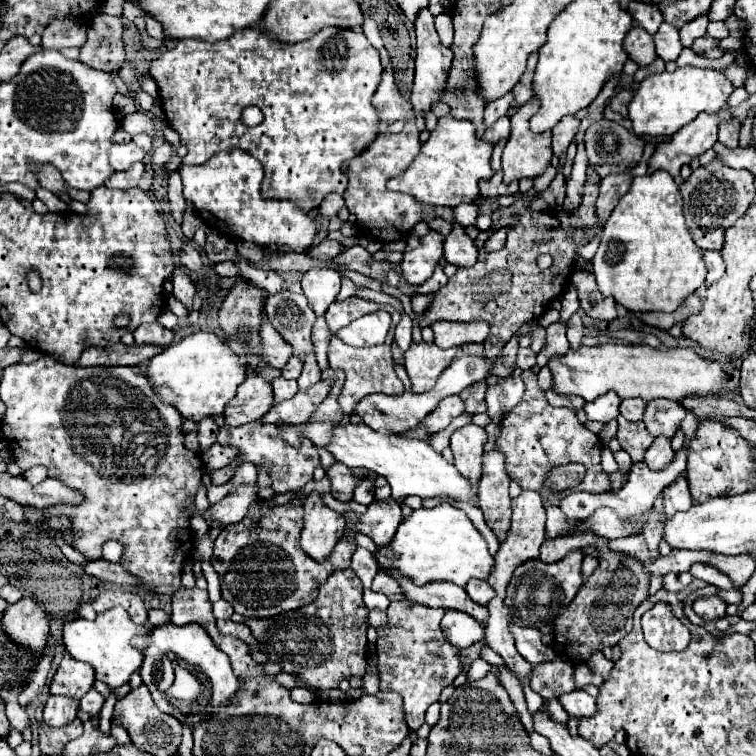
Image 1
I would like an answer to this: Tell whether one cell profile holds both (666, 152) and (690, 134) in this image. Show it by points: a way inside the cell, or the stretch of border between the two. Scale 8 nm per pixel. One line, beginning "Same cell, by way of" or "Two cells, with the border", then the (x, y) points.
Same cell, by way of (678, 143)

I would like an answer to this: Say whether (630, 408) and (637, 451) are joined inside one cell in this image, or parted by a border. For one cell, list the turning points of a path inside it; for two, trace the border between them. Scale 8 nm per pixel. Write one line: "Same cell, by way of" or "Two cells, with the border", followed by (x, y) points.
Two cells, with the border (620, 414), (629, 421), (637, 422), (642, 420)

